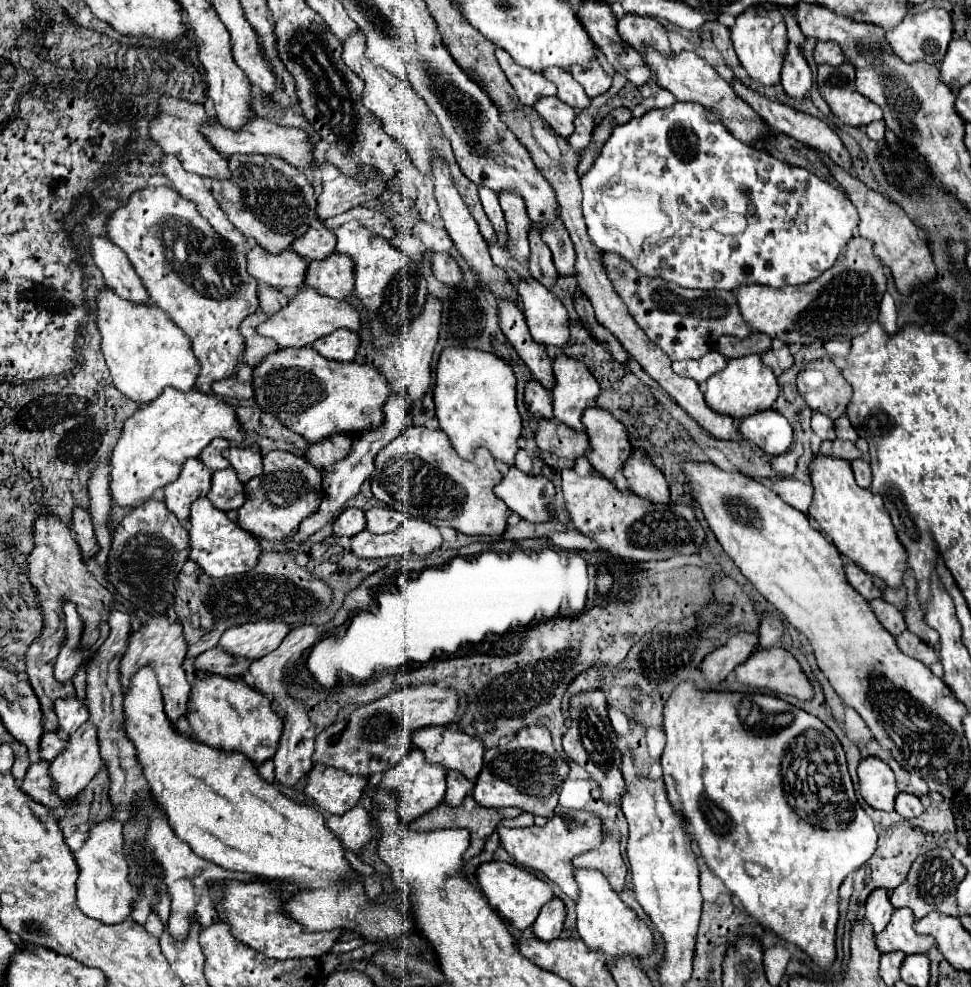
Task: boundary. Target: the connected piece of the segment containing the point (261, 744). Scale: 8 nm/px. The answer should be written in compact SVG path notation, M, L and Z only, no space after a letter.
M220 675L194 681L186 719L196 731L198 741L222 751L238 751L256 763L256 767L274 757L282 735L282 717L274 713L270 699L242 681Z

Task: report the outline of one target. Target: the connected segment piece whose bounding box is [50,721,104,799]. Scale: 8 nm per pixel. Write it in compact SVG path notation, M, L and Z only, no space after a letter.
M86 721L74 735L68 737L66 749L50 763L50 775L56 783L56 793L62 799L76 797L102 767L98 731Z

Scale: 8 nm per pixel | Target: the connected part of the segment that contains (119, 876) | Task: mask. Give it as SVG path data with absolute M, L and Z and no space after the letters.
M104 819L96 823L80 849L74 851L78 865L78 907L92 919L102 923L120 923L130 919L132 901L138 897L138 889L128 883L128 861L124 855L122 823L116 819Z

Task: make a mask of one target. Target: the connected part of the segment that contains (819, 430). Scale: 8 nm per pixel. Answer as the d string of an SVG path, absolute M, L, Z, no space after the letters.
M816 413L812 417L812 429L814 433L820 437L820 439L830 439L834 441L836 439L836 433L834 433L834 421L822 413Z

